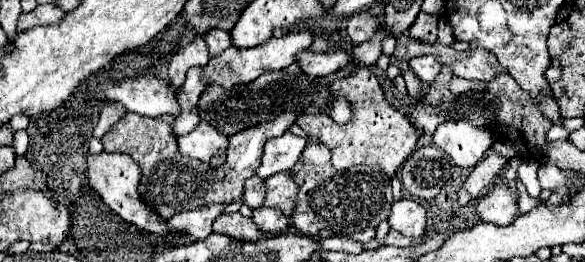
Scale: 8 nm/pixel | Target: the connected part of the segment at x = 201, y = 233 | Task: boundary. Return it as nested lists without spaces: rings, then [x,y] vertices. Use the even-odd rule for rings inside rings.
[[[212,204],[208,208],[196,208],[192,212],[180,212],[168,220],[168,224],[180,234],[182,240],[204,240],[212,232],[212,222],[222,214],[226,204]]]

